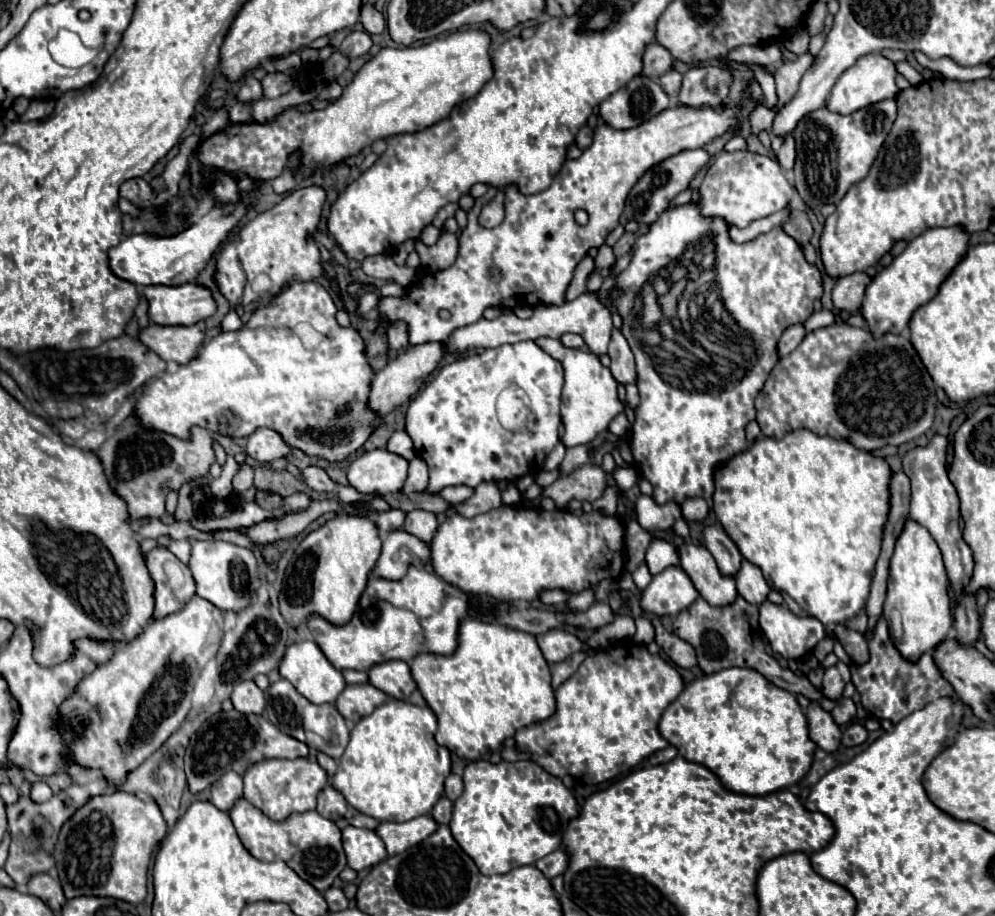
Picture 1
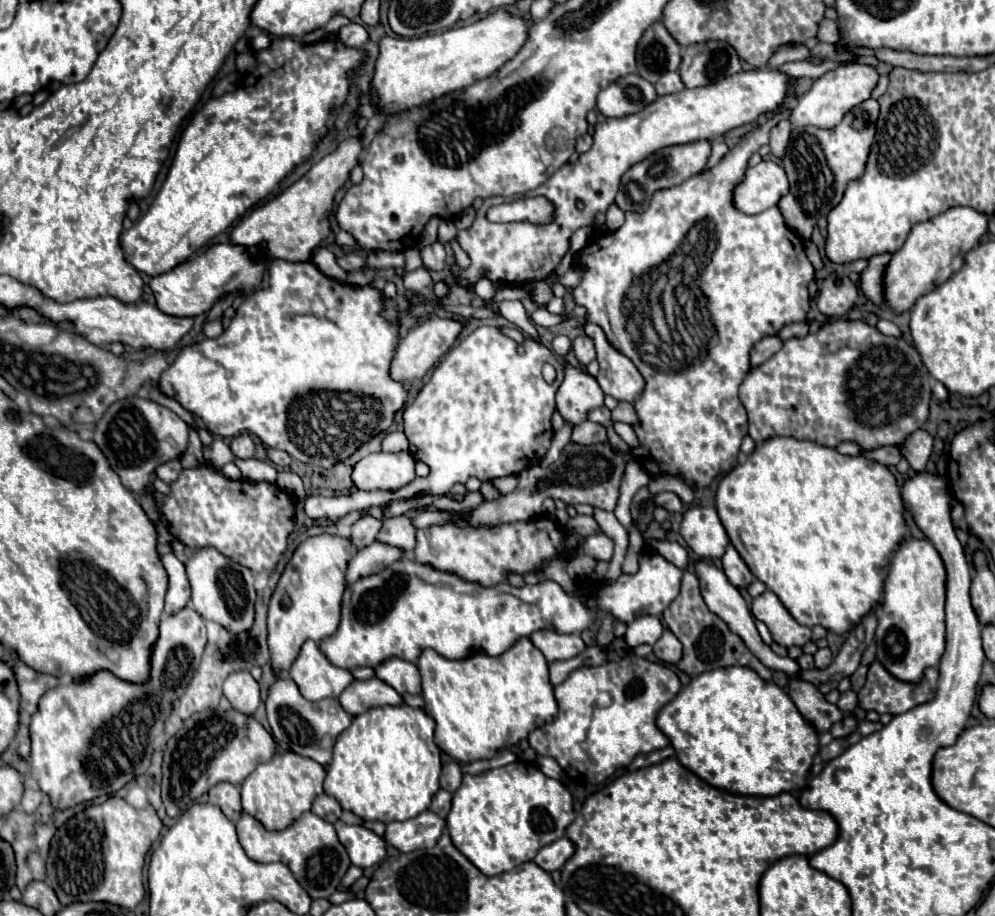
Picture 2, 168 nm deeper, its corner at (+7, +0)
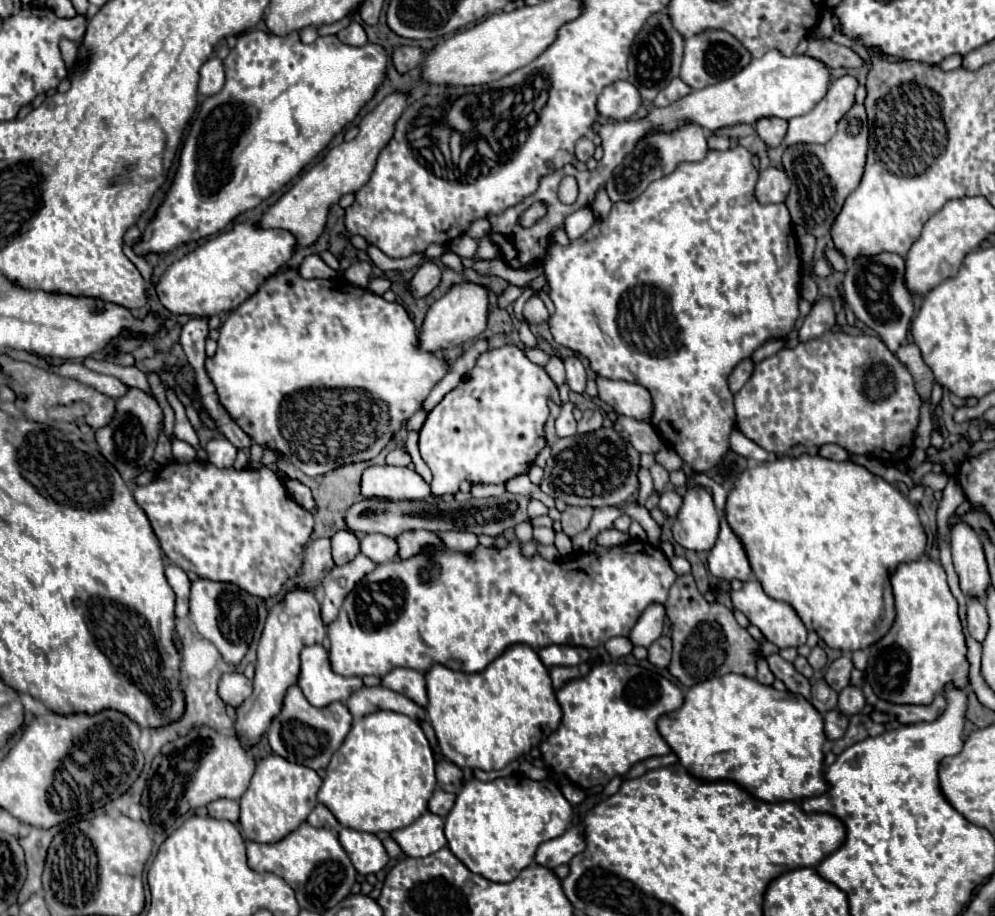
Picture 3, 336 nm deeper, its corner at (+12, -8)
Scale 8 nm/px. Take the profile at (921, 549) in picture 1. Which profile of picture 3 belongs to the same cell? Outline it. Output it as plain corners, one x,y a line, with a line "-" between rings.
915,560
901,564
891,574
891,588
895,598
895,622
889,632
869,648
869,664
865,670
865,680
871,684
873,692
895,704
927,704
935,696
935,692
943,692
947,682
955,682
959,688
967,688
967,672
969,662
965,658
967,646
961,630
961,622
957,616
957,600
953,598
943,566
937,560

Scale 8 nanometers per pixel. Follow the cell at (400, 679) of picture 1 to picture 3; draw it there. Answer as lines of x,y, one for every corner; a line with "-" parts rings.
395,668
387,676
381,678
381,684
393,692
403,694
405,698
413,700
419,706
427,706
427,690
425,690
425,676
411,668

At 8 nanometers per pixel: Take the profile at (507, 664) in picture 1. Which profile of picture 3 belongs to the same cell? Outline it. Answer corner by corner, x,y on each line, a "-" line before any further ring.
527,644
507,648
479,674
463,674
443,664
433,664
425,674
425,680
429,696
427,716
435,728
441,754
459,768
481,768
487,772
501,770
515,758
529,752
533,746
539,746
551,732
557,730
561,722
561,710
549,672
543,662
539,662
537,652

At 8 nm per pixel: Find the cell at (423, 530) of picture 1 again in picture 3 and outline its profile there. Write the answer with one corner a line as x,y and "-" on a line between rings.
365,534
361,536
361,552
375,564
387,564
397,558
399,544
395,538
385,534

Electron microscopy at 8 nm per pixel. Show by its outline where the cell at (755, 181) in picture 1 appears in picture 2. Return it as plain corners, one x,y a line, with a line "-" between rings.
762,160
758,166
748,168
744,182
740,182
734,188
734,204
744,214
758,214
776,206
784,194
788,194
788,178
786,178
784,168
772,160
766,160
766,162

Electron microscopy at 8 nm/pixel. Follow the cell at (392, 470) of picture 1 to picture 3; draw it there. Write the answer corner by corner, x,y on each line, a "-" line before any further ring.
369,466
361,476
361,494
379,500
425,500
431,490
423,478
411,468

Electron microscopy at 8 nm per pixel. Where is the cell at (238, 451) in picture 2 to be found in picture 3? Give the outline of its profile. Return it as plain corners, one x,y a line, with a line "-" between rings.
215,438
215,440
211,440
205,446
205,450
207,450
209,462
213,462
219,468
233,466
233,462
237,458
237,448
227,438

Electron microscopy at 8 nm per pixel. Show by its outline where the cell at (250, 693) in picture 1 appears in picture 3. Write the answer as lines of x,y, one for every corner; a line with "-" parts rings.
233,672
233,674
223,674
219,680
219,698
233,706
239,708
247,696
251,696
251,680
247,680
243,674

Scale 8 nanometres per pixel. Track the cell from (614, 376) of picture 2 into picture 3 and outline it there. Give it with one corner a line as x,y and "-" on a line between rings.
597,376
597,390
599,390
599,400
611,406
617,414
649,422
651,396
643,386
635,382
609,380
603,376

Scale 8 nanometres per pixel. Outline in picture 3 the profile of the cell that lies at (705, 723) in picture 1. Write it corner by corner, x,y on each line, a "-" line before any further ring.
725,674
691,686
681,708
663,714
657,722
659,734
677,754
691,776
703,782
733,782
763,802
785,802
819,796
827,790
823,782
823,716
803,698
791,692
777,692
741,674

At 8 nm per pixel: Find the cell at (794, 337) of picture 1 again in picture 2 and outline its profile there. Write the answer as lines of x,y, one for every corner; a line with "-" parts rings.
768,336
768,338
762,338
760,342
756,342
756,346
752,346
752,354
750,354
750,362
752,362
752,368
764,364
772,354
776,354
778,350
782,348
782,342
778,336

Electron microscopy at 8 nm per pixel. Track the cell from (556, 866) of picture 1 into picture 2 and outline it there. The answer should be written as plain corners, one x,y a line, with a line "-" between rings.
566,836
564,838
560,838
558,842
552,842
552,844
548,844
548,846
544,846
538,854
536,854
536,858
534,858
534,862
540,866
540,868
544,868
546,872
554,872
554,870
560,870
562,866
564,866
564,862
574,854
574,846
572,846
572,840
568,840

